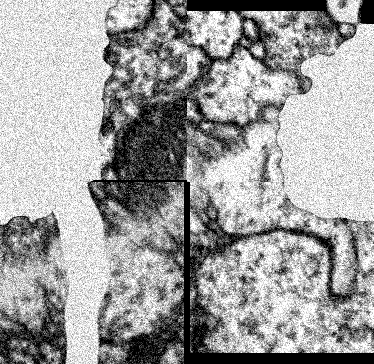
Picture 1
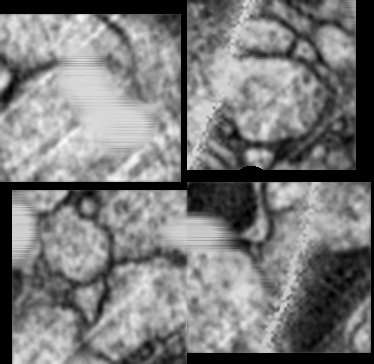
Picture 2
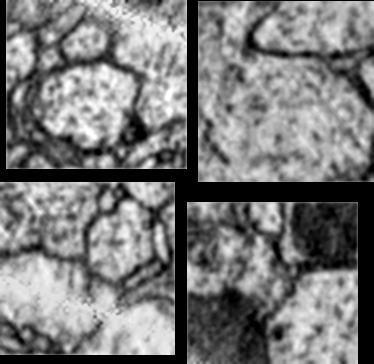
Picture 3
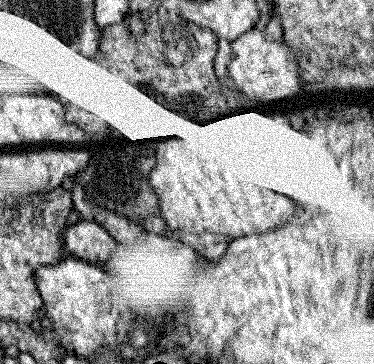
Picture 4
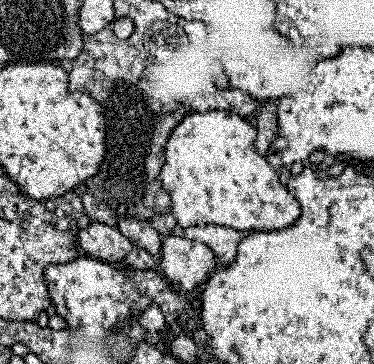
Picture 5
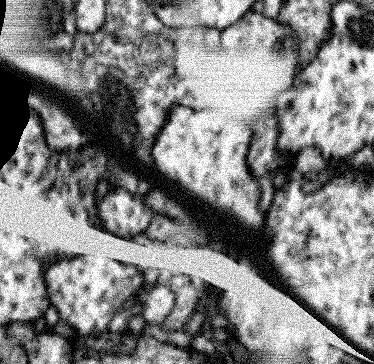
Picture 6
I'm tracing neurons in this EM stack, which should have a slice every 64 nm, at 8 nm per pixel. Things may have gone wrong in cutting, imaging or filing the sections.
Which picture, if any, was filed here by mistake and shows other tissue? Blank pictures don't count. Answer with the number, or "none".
none

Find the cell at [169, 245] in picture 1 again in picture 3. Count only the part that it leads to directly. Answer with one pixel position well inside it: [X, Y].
[47, 60]

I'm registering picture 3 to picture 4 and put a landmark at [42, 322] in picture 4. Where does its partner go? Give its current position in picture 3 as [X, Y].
[134, 125]

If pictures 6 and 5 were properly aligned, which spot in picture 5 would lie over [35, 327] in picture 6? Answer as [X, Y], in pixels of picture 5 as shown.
[38, 316]

